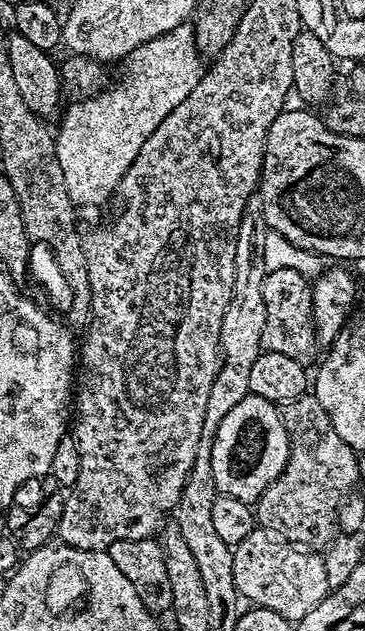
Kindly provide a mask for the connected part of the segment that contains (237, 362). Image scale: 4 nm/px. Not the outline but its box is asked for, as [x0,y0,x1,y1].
[173,209,268,613]

